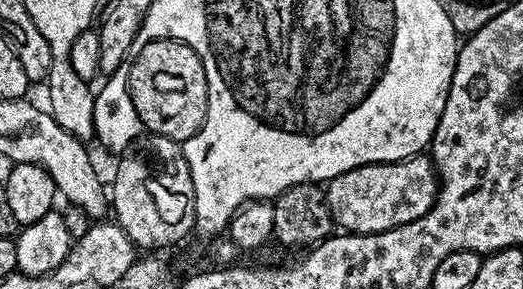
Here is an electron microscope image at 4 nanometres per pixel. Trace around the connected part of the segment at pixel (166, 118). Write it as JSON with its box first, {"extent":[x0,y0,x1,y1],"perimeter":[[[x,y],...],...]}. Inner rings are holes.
{"extent":[128,38,208,144],"perimeter":[[[156,38],[135,53],[130,68],[128,95],[147,131],[182,144],[201,130],[208,111],[208,85],[204,62],[192,46],[174,38]]]}

